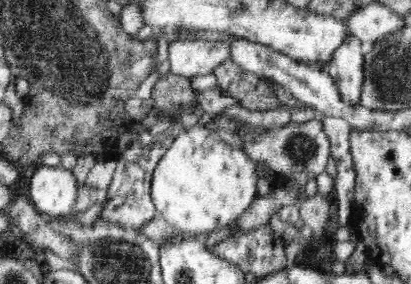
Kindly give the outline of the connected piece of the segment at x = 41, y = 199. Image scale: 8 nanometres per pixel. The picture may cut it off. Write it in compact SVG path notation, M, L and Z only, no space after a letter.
M37 165L30 183L29 196L39 213L50 219L70 219L73 216L80 189L72 170Z

